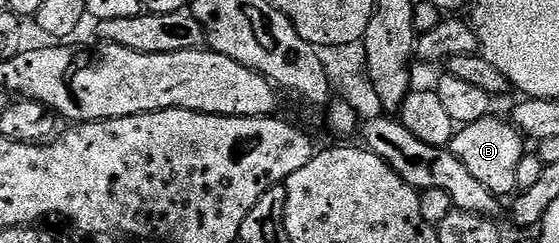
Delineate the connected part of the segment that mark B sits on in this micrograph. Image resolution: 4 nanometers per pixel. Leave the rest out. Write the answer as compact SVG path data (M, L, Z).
M490 117L474 123L466 123L454 134L449 150L467 165L468 171L498 197L512 196L517 191L515 172L519 170L519 161L527 154L527 143L520 131L508 118Z

